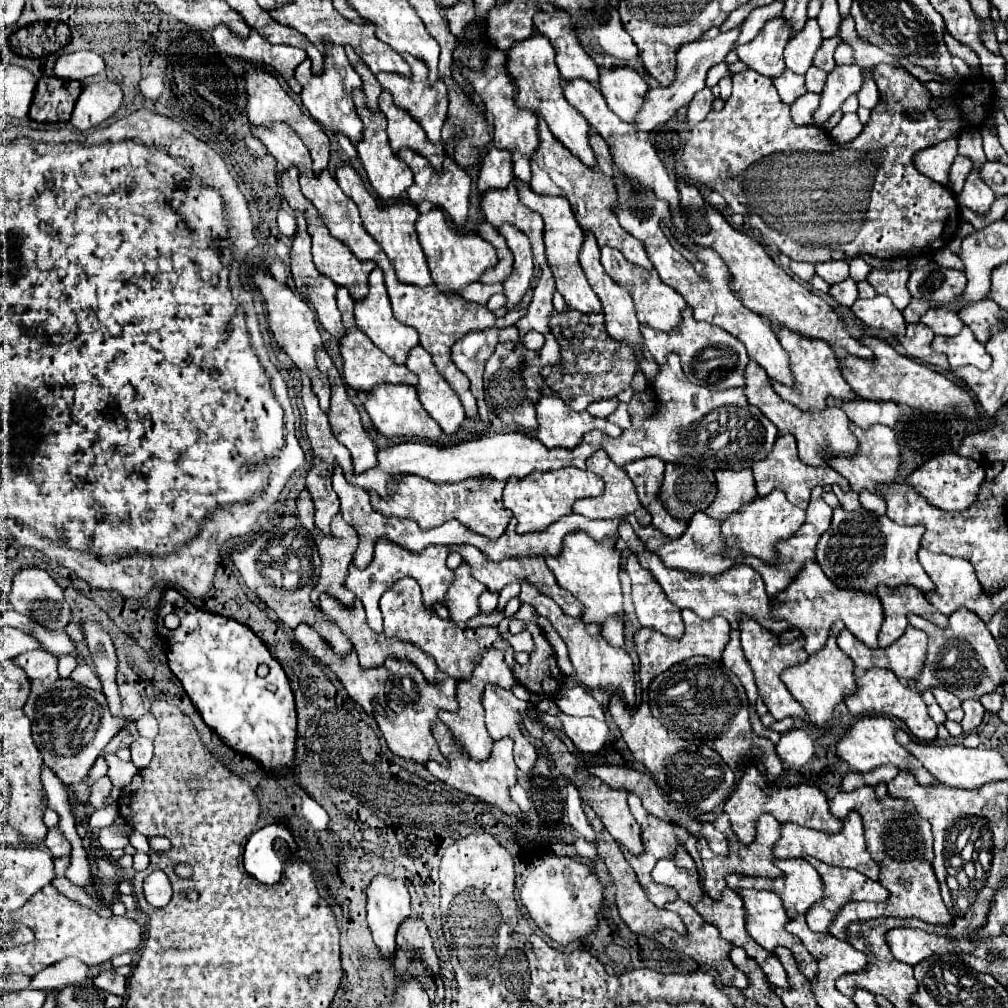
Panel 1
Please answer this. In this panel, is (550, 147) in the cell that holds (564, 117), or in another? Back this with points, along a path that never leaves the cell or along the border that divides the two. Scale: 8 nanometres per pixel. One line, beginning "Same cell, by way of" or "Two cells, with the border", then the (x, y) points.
Two cells, with the border (538, 118), (543, 118), (544, 122), (549, 126), (551, 133), (586, 165)

